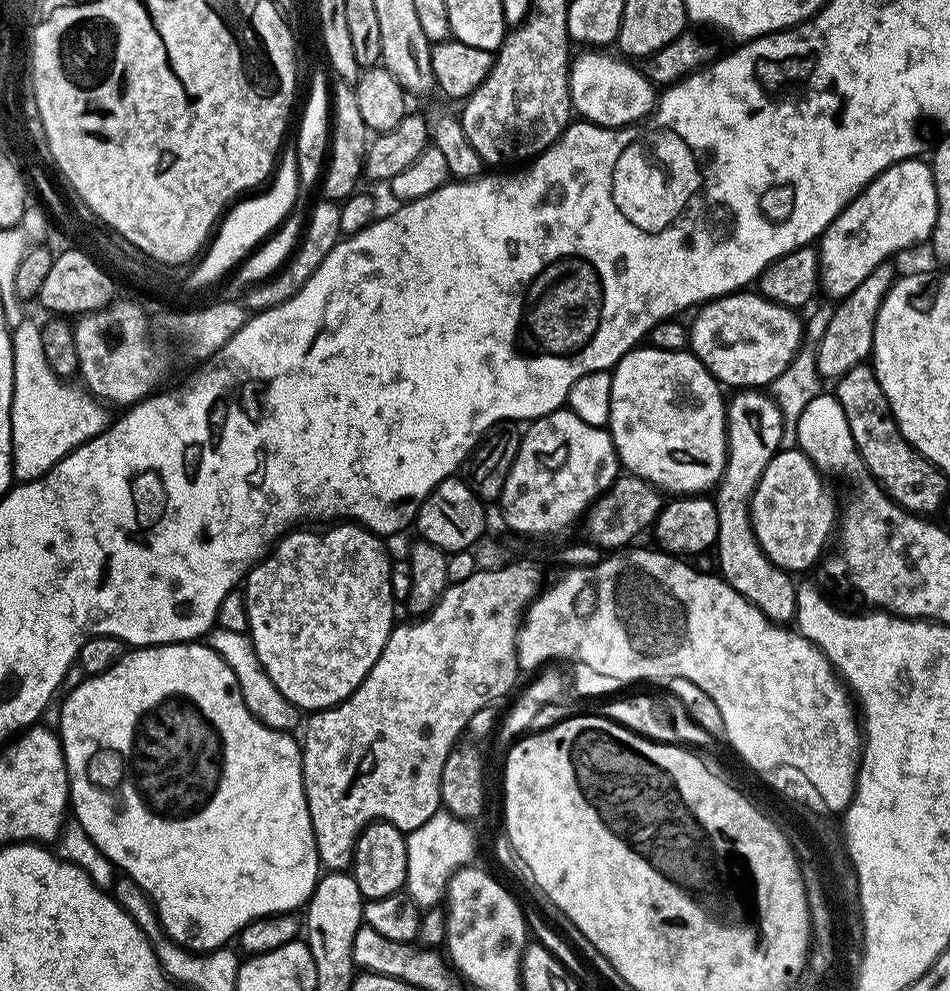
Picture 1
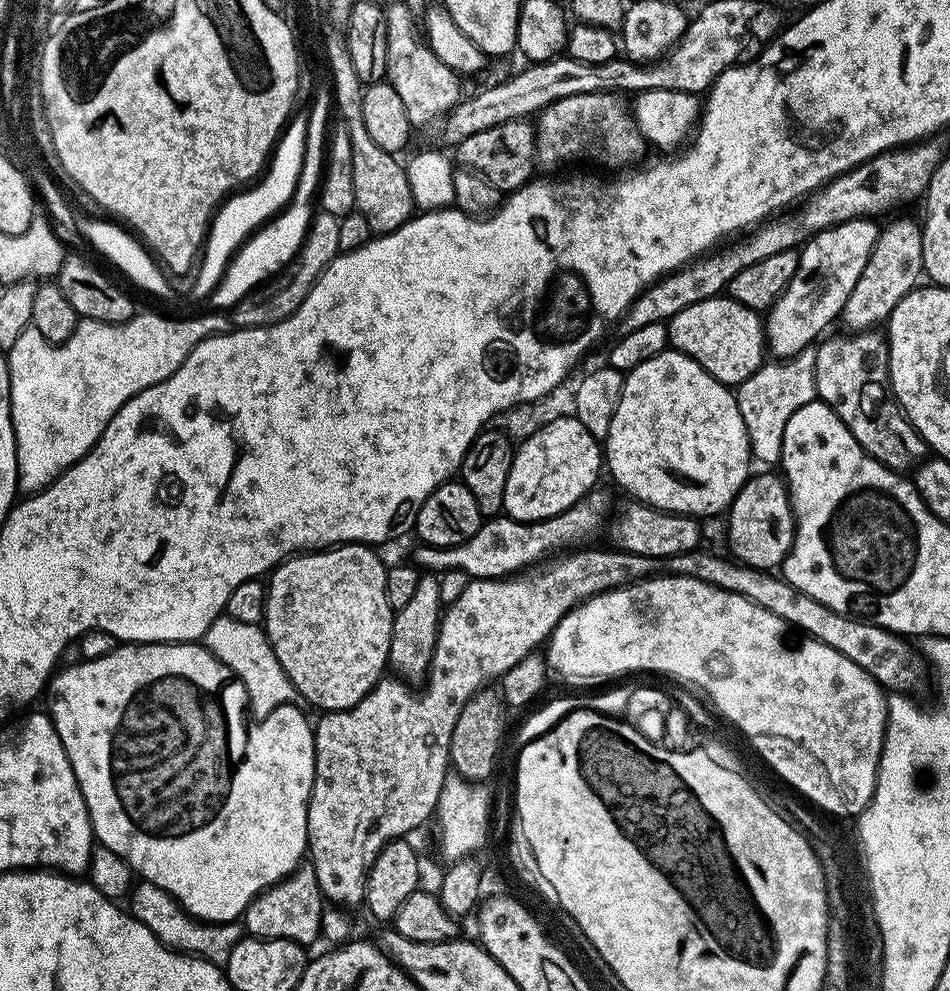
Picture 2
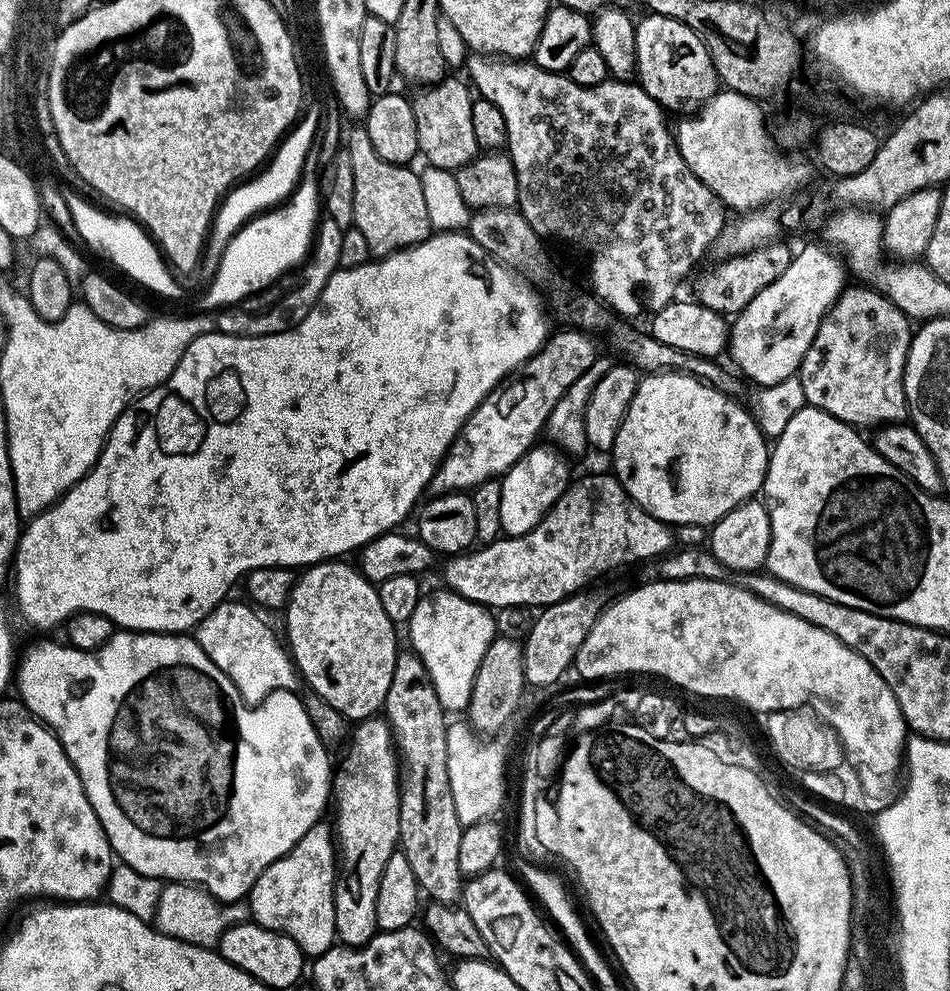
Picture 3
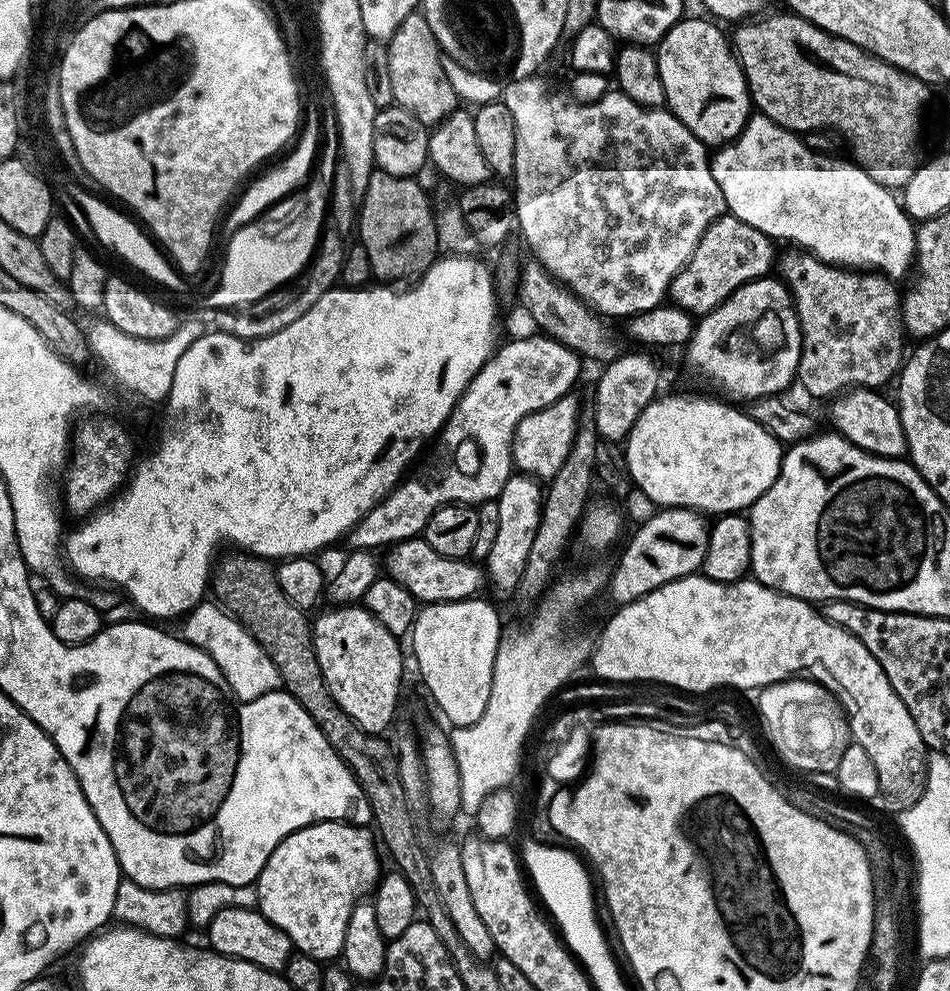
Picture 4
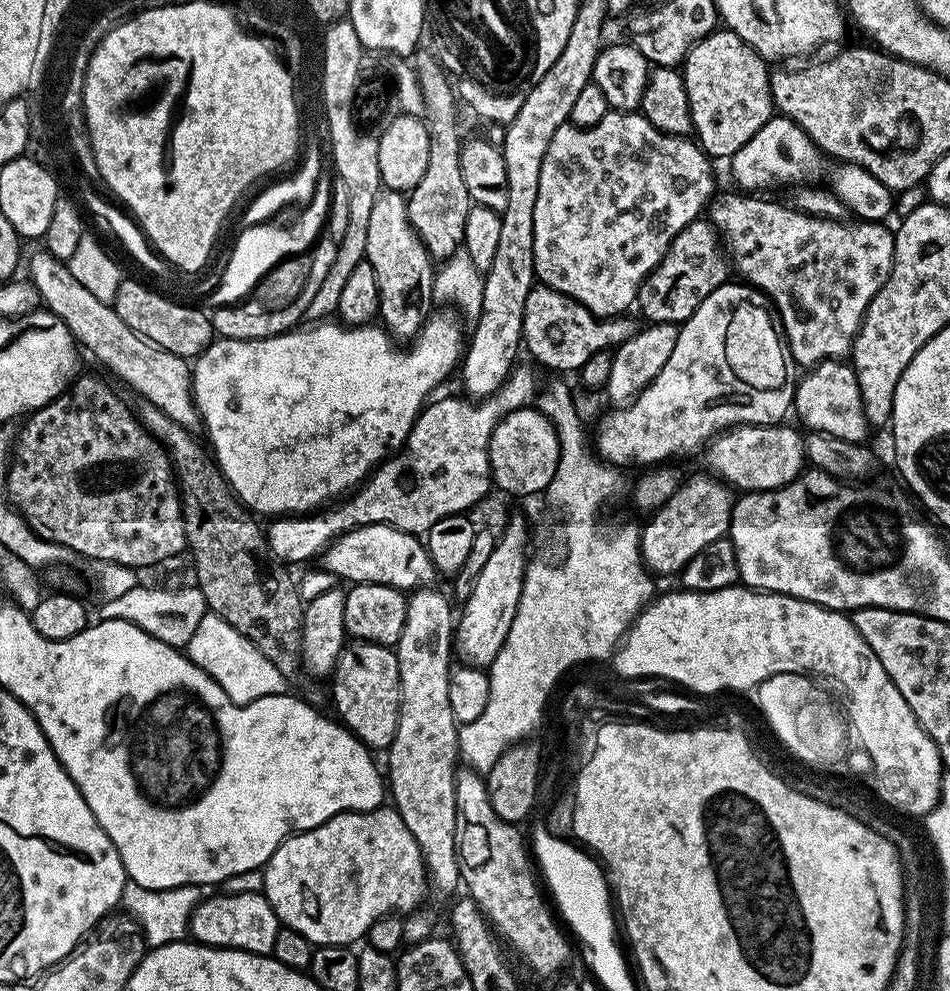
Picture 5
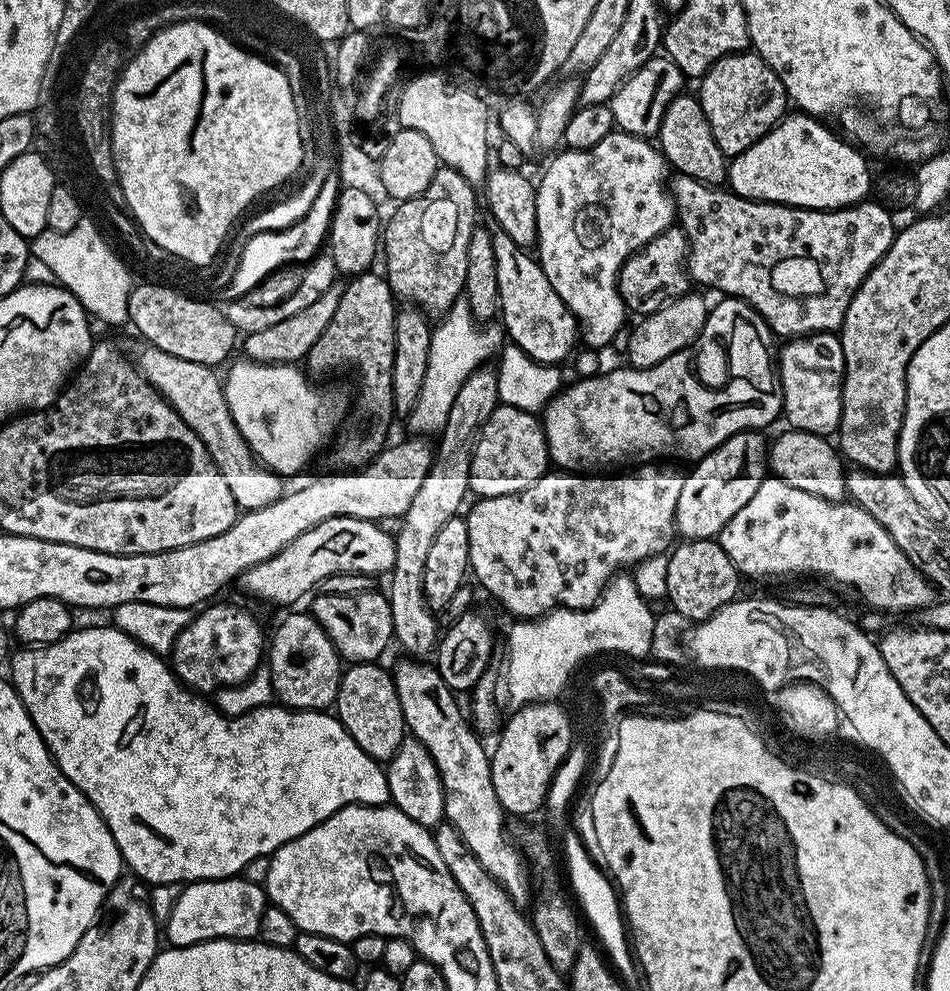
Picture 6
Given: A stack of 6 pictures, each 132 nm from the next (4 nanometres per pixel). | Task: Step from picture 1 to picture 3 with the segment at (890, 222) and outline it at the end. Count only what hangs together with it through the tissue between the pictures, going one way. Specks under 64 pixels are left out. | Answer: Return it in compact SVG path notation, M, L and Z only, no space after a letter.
M823 243L808 244L801 252L797 251L790 266L786 266L786 274L770 282L766 290L758 290L750 298L750 306L731 321L726 352L732 355L735 367L756 386L795 377L810 342L814 342L814 334L818 334L822 318L846 287L844 276L843 259Z

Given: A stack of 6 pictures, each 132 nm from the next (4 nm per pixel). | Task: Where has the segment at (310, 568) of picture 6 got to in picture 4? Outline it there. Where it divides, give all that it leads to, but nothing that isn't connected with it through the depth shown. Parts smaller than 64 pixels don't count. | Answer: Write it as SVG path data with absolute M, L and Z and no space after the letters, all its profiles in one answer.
M422 538L391 545L386 555L387 575L406 586L406 590L410 590L410 594L414 594L414 598L421 605L471 600L479 593L476 591L486 584L486 572L479 563L468 558L446 558Z

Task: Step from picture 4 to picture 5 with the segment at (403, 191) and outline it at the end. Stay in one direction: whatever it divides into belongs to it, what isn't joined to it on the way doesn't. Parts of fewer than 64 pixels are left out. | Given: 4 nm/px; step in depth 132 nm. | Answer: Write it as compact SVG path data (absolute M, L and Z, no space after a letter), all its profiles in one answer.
M384 190L374 202L374 211L370 214L370 230L366 237L366 258L378 282L380 299L378 316L381 321L384 319L383 327L393 341L415 340L434 312L432 298L434 261L410 222L405 193Z

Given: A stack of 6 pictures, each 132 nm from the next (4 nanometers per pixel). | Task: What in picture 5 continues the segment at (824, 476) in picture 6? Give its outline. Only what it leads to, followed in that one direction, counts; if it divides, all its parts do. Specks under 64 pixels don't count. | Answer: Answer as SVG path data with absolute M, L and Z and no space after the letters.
M746 424L721 432L707 445L707 471L741 493L769 492L771 488L781 488L806 468L804 436L784 427Z

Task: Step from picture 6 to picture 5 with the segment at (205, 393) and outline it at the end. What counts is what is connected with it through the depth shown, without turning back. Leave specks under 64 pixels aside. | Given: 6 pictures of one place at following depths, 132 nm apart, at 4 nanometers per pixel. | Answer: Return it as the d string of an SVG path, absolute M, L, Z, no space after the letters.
M46 250L39 251L34 253L29 260L27 257L26 268L28 264L27 279L36 287L37 297L41 301L44 299L43 307L47 311L53 312L58 318L62 318L62 322L66 322L66 326L75 340L85 349L88 347L122 383L129 384L137 392L137 397L154 402L154 406L158 406L158 410L170 414L170 418L174 418L174 422L178 422L178 426L189 430L199 429L201 427L200 412L196 408L196 400L192 397L192 369L189 361L178 354L170 354L170 350L166 350L162 346L150 342L145 336L140 336L134 330L130 330L130 326L126 326L126 322L122 322L122 318L118 318L112 304L94 298L94 294L90 294L90 290L86 290L86 286L82 286L82 282L78 282L78 278L74 278L74 274L70 274L65 261L51 256Z

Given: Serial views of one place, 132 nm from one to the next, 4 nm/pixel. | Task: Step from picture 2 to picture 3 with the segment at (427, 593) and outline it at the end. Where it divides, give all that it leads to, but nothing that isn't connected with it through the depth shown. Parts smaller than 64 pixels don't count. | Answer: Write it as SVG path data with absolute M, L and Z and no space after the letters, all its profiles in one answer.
M397 651L394 678L390 678L390 690L386 690L382 716L392 731L392 743L400 762L399 851L406 854L406 859L414 869L414 878L418 878L420 883L420 891L426 894L429 901L455 905L461 899L466 883L466 877L458 866L458 850L465 825L460 823L458 810L454 810L454 794L450 794L450 770L446 770L446 730L450 720L442 702L438 702L438 694L434 694L430 670L426 670L422 658L418 658L416 652Z

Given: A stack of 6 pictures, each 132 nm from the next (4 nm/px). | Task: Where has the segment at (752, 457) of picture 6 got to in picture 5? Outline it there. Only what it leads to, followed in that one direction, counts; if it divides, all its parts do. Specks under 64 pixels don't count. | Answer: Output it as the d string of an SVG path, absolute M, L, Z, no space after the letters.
M711 474L703 475L689 480L687 477L679 490L647 517L648 524L641 529L640 552L649 573L675 577L694 554L706 550L716 540L725 539L732 521L733 489Z

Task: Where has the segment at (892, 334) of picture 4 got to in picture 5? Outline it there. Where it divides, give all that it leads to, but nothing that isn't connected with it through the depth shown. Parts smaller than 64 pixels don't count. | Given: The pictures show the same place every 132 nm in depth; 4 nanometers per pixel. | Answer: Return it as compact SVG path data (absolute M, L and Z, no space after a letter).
M756 194L736 195L740 196L717 195L707 209L707 219L719 232L735 275L737 272L743 283L763 292L772 301L791 359L807 370L824 360L847 357L874 294L890 278L896 241L893 229L888 229L884 222L847 224L844 218L811 216L795 206L787 208L772 200L759 200Z

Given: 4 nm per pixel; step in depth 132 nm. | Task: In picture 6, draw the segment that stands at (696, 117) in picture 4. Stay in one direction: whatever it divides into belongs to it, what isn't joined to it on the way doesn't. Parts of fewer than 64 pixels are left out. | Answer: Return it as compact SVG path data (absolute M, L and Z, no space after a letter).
M745 50L723 56L708 67L699 81L698 99L712 127L718 146L729 157L745 152L769 128L779 124L790 101L782 82L755 51Z

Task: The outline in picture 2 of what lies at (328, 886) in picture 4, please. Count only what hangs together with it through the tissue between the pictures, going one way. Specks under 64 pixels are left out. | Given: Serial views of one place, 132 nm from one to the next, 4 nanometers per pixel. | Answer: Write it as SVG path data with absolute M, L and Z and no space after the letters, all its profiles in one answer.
M301 866L291 876L273 884L255 896L245 910L242 923L247 935L262 940L293 940L296 944L311 946L321 939L320 923L326 910L324 895L320 892L318 878L310 866Z

